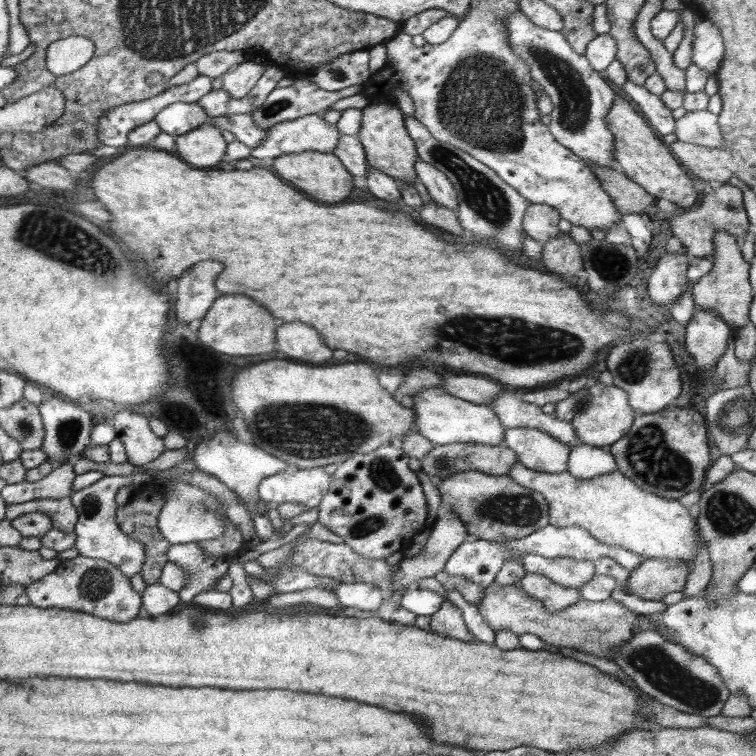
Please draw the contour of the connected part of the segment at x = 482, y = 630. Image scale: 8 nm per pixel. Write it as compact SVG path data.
M446 590L446 600L452 601L452 604L455 604L461 610L464 623L475 636L476 641L494 644L496 632L484 620L484 616L480 614L478 606L470 604L461 594L454 592L454 590Z

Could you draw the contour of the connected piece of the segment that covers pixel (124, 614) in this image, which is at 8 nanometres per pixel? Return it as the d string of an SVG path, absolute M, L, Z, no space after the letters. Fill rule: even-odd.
M79 554L72 559L60 560L54 572L46 574L38 582L26 585L24 594L29 604L38 608L70 609L112 622L128 622L138 617L142 606L141 594L132 589L130 580L116 565Z

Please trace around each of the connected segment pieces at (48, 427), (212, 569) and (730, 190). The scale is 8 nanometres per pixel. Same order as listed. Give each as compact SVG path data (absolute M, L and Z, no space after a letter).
M55 396L48 402L42 402L37 407L44 428L44 441L42 441L41 449L46 454L47 461L53 464L53 468L58 468L64 462L71 462L82 456L83 450L90 444L90 434L93 428L89 411L59 396Z
M188 542L171 544L168 561L182 566L186 572L186 585L177 593L180 601L188 604L196 594L214 588L218 580L228 574L233 559L225 555L206 555L198 543Z
M723 183L719 188L708 189L704 193L704 198L698 204L694 203L687 211L670 217L669 225L672 234L682 242L685 254L696 258L707 258L713 255L714 233L718 229L726 229L728 233L732 233L734 237L741 240L748 231L747 226L750 225L743 206L742 191L728 183Z

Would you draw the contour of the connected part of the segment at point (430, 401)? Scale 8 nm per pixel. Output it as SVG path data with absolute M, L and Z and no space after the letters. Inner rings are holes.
M428 388L413 397L412 409L416 411L414 428L431 443L444 446L456 442L474 442L474 444L500 445L506 434L505 426L489 405L481 405L455 398L443 388Z

